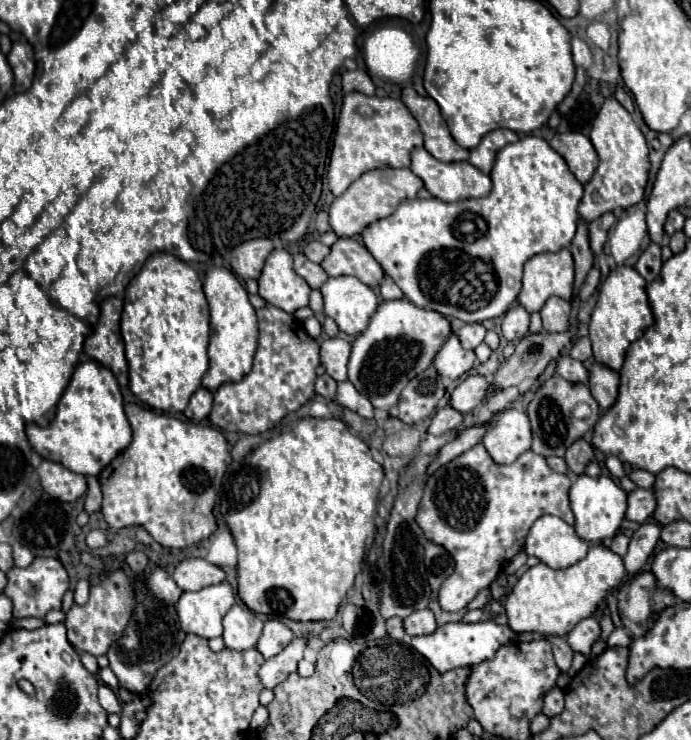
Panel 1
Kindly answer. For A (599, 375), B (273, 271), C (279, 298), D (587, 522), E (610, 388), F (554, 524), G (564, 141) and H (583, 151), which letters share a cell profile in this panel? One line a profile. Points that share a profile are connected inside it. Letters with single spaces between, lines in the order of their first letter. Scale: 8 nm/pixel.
A E
B C
D
F
G H

